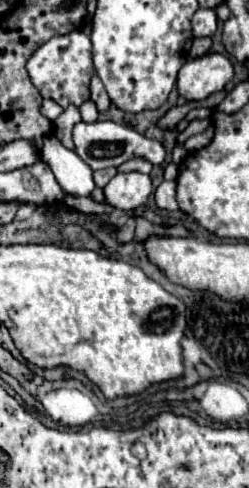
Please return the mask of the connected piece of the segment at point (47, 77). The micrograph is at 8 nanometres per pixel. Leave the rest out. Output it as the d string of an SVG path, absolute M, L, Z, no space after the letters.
M73 30L65 36L51 38L49 42L37 48L33 58L29 58L27 72L29 72L33 86L41 92L43 98L51 98L63 108L67 108L69 104L79 106L83 100L89 98L89 80L93 74L89 36L81 30Z

